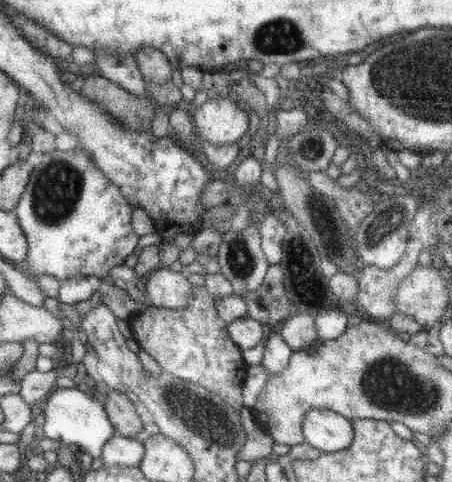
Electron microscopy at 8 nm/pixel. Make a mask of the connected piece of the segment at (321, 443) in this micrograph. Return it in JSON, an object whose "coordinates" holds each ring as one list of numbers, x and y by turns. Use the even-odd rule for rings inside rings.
{"coordinates":[[311,409,302,420,302,438,321,453,345,450,353,439,351,423,333,411]]}

